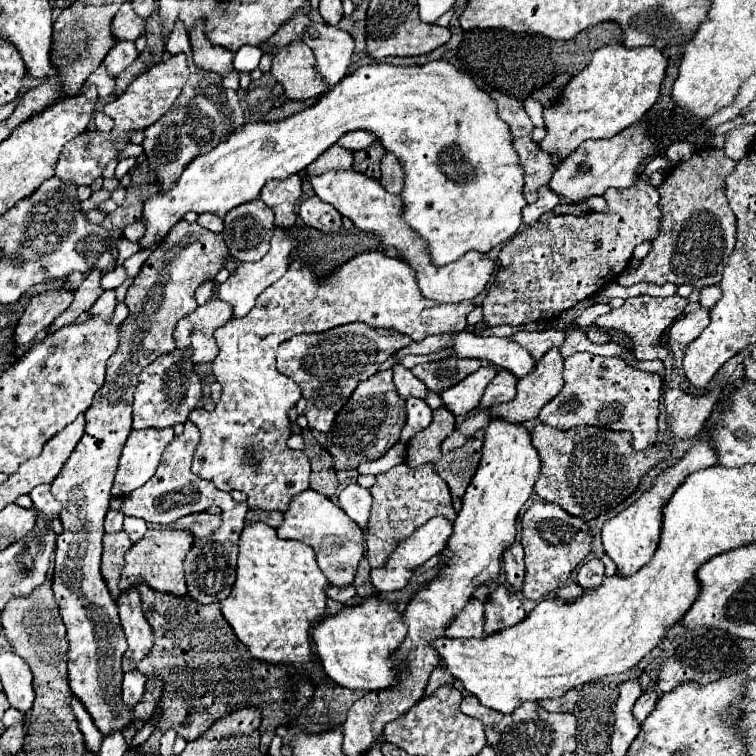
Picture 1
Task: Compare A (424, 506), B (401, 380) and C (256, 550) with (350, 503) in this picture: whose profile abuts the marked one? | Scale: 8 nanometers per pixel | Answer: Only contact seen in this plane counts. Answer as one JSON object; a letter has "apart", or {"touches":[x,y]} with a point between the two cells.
{"A":{"touches":[370,509]},"B":"apart","C":"apart"}

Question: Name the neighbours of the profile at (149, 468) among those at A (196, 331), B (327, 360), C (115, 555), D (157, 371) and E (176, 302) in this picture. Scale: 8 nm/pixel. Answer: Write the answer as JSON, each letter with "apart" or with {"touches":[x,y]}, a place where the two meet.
{"A":"apart","B":"apart","C":"apart","D":{"touches":[153,427]},"E":{"touches":[118,463]}}

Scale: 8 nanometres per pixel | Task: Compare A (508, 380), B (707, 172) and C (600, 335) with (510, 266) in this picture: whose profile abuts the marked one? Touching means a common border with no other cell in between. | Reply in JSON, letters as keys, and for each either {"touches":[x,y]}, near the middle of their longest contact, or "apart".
{"A":"apart","B":{"touches":[661,214]},"C":"apart"}

